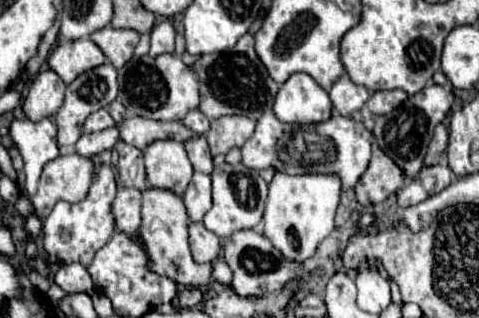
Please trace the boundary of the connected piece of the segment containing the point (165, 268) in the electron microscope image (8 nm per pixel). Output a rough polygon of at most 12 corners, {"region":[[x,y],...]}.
{"region":[[144,190],[150,268],[202,288],[212,264],[190,256],[188,214],[172,190]]}

